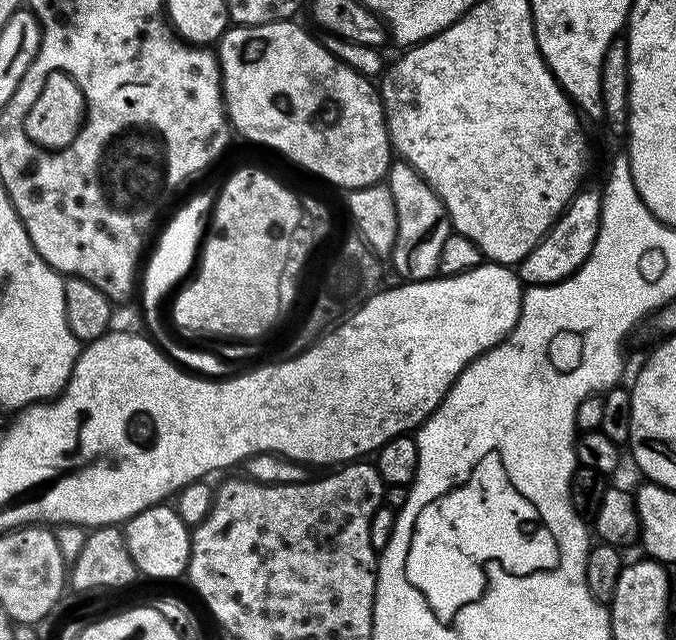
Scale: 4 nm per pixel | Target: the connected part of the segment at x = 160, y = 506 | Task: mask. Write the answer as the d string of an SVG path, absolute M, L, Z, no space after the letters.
M161 502L142 510L126 521L122 531L126 538L126 548L134 566L141 577L149 576L152 580L176 580L185 575L190 562L192 534L189 525L182 522L175 507Z

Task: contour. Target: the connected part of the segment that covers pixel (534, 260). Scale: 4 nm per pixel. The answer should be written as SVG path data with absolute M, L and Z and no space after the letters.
M581 190L568 203L559 220L553 224L548 235L536 245L536 249L520 261L518 275L525 285L557 284L572 276L590 258L590 250L594 250L594 242L600 229L600 198L601 193Z

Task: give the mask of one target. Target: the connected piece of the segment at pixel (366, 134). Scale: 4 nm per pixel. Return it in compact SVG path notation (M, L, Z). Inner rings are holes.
M286 19L269 24L229 26L220 37L220 79L227 85L228 103L236 124L248 136L284 148L297 160L340 184L366 184L375 180L393 163L394 153L388 141L384 106L374 91L373 81L342 63L321 41L319 44L306 29L292 23L296 22Z

